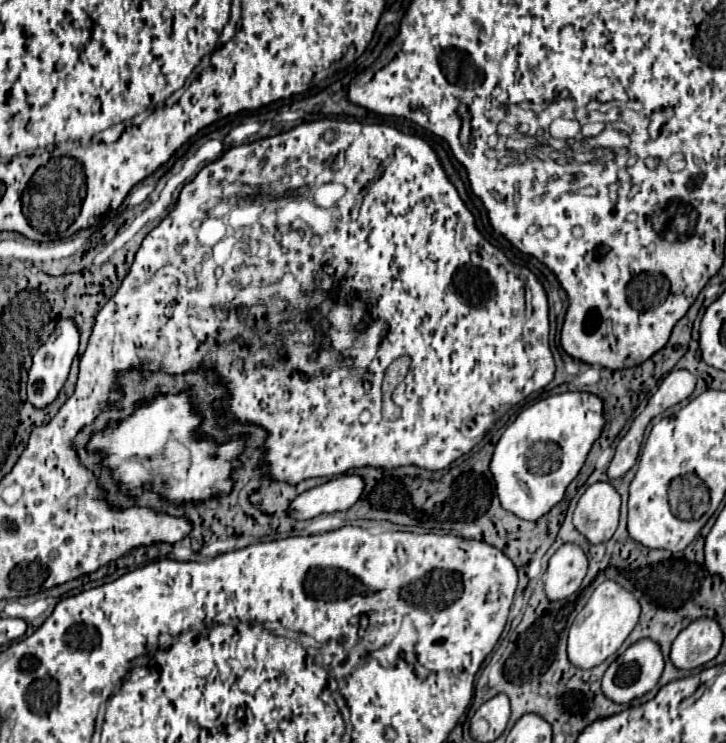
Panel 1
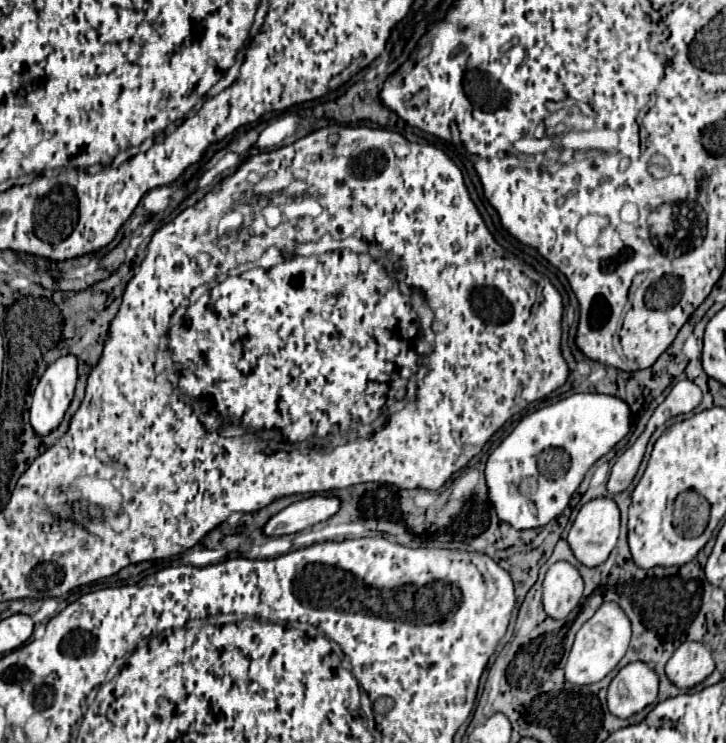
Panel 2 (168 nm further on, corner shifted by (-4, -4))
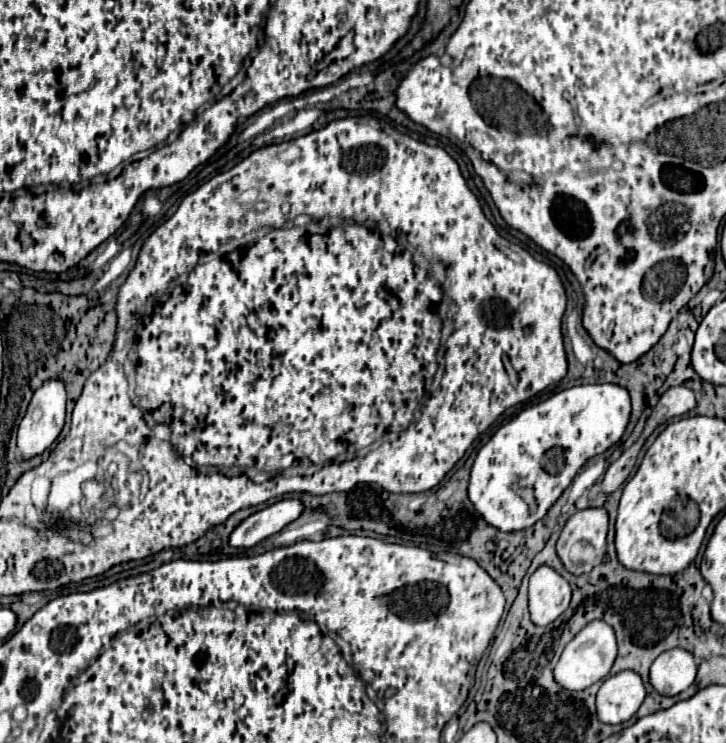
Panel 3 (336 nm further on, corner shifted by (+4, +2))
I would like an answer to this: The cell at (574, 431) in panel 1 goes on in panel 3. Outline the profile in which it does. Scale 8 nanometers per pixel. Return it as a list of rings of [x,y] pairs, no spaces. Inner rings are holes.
[[[612,383],[578,385],[526,407],[478,451],[468,485],[470,501],[500,531],[532,527],[556,503],[578,469],[622,437],[628,419],[628,391]]]

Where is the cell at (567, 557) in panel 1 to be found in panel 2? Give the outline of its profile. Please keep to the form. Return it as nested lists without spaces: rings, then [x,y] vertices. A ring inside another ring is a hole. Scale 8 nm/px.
[[[566,561],[550,565],[542,585],[542,605],[546,615],[552,619],[566,619],[570,611],[578,607],[584,591],[584,581],[580,573]]]

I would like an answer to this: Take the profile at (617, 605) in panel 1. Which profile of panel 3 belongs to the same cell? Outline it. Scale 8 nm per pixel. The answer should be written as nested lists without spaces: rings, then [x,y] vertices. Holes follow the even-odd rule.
[[[602,619],[590,621],[582,631],[574,635],[574,639],[566,645],[556,669],[554,669],[554,679],[570,691],[582,691],[590,687],[592,683],[604,679],[610,673],[610,667],[616,659],[618,647],[616,647],[616,635],[614,629],[608,623],[602,623]]]

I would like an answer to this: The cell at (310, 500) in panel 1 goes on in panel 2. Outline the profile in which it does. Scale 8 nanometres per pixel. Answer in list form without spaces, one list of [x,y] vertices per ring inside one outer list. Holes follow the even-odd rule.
[[[312,495],[306,499],[300,499],[274,517],[268,519],[268,523],[262,527],[262,533],[268,537],[280,537],[280,535],[292,535],[306,527],[312,527],[320,521],[326,521],[340,509],[336,497],[322,497]]]

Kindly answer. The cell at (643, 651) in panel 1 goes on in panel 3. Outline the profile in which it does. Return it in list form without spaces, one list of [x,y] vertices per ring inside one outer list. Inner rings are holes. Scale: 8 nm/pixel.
[[[620,671],[608,677],[596,697],[596,711],[602,723],[624,723],[628,721],[646,697],[642,677],[636,671]]]

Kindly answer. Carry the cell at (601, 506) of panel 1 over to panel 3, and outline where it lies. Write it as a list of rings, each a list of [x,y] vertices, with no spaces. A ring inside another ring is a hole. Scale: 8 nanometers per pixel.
[[[586,507],[576,511],[564,525],[560,539],[556,543],[556,551],[558,557],[562,559],[564,567],[574,573],[574,575],[582,575],[582,573],[590,573],[604,557],[606,553],[606,533],[608,533],[608,513],[604,507]]]

